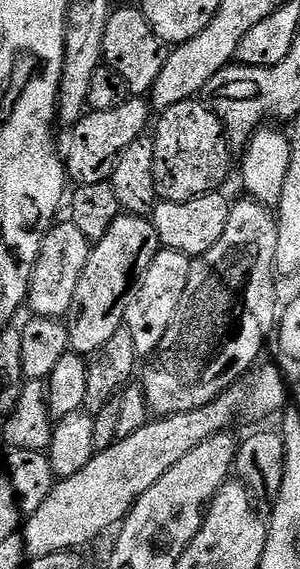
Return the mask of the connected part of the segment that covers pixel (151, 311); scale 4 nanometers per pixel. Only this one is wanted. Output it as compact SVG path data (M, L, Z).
M161 249L153 257L149 269L139 279L125 309L125 325L133 335L133 344L139 357L151 357L158 351L173 317L177 313L177 305L181 305L181 297L185 293L185 285L189 281L192 256L180 251Z

